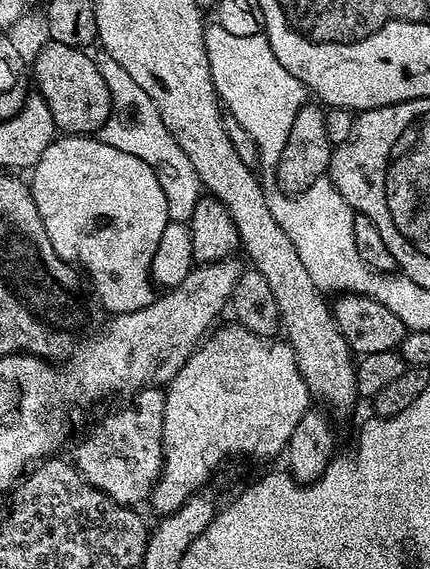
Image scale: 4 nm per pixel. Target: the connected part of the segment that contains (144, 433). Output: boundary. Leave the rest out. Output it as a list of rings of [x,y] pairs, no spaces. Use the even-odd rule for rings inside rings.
[[[146,387],[131,396],[129,407],[108,411],[88,431],[88,436],[73,449],[71,462],[82,478],[114,501],[135,508],[149,498],[164,468],[162,427],[166,417],[164,391]]]

